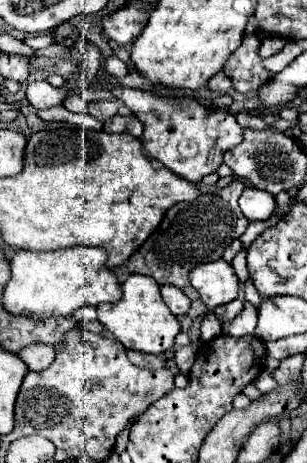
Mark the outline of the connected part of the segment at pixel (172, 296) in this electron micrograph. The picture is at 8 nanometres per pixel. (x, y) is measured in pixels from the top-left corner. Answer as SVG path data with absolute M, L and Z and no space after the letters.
M169 284L161 286L161 296L175 316L185 316L191 308L191 300L177 286L169 286Z

